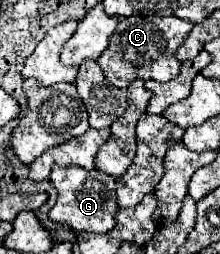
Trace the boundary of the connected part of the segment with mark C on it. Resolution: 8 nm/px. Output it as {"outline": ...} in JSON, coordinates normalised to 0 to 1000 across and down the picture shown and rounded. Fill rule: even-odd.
{"outline":[[[564,67],[536,83],[527,130],[500,146],[500,177],[445,224],[445,256],[464,264],[473,303],[536,350],[573,350],[609,311],[700,311],[700,319],[773,319],[818,287],[818,248],[791,209],[836,169],[877,98],[809,67]]]}

